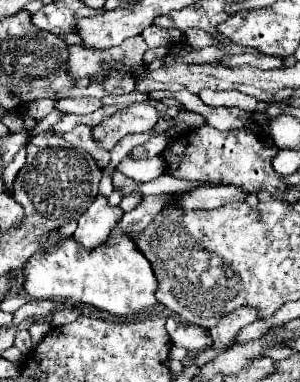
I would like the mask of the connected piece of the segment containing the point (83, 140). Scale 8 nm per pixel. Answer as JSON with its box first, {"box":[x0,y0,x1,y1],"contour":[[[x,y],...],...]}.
{"box":[65,125,110,169],"contour":[[[77,125],[69,133],[65,133],[65,141],[80,151],[87,151],[97,161],[102,169],[110,162],[110,153],[99,146],[99,142],[92,138],[91,129],[87,125]]]}

